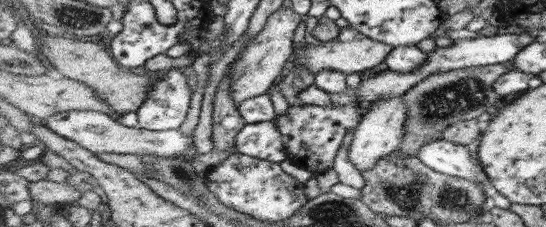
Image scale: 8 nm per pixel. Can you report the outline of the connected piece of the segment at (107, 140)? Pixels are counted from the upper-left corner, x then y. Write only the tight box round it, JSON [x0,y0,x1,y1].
[45,111,194,157]

